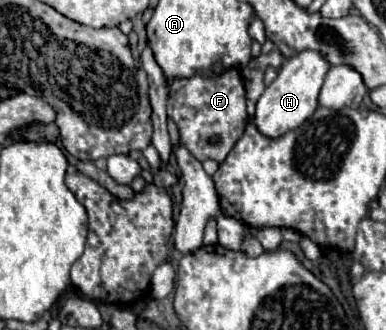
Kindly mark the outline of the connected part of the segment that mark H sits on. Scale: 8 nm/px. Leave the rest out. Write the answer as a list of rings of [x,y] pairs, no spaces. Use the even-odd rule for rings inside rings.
[[[301,51],[285,59],[283,65],[279,67],[277,79],[265,89],[265,93],[257,101],[255,125],[259,127],[259,131],[267,137],[279,137],[285,131],[295,129],[305,119],[309,119],[319,107],[319,93],[329,69],[331,69],[331,63],[319,51]]]

